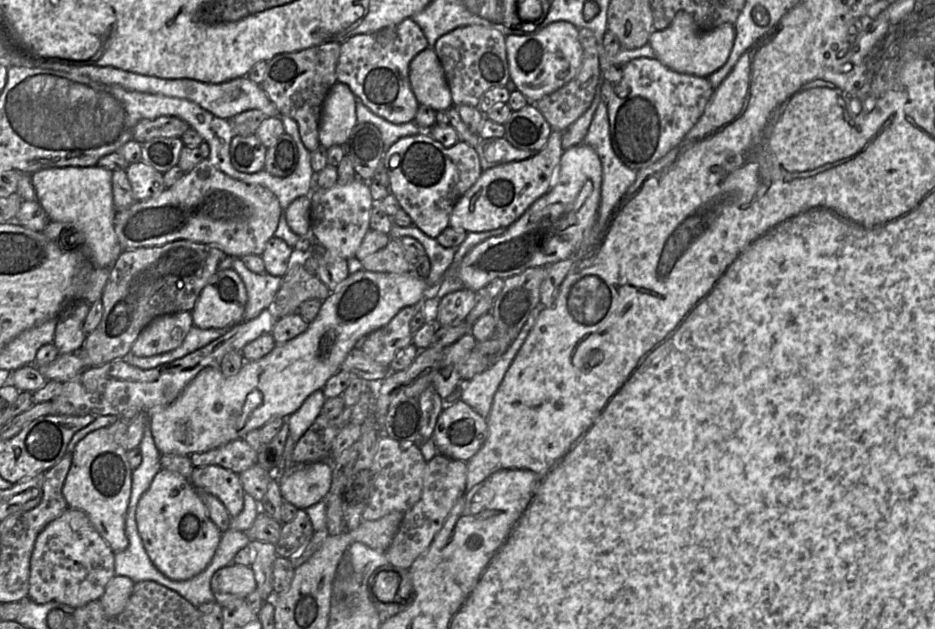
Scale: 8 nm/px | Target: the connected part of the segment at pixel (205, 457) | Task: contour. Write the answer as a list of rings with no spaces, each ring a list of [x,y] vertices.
[[[242,438],[206,452],[193,453],[189,457],[194,467],[220,466],[236,474],[257,464],[257,451]]]

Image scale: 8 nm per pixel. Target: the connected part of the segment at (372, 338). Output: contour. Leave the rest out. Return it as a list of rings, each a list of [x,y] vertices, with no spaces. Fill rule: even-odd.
[[[419,306],[403,308],[387,325],[366,336],[362,351],[375,362],[389,367],[396,353],[412,343],[410,321]]]

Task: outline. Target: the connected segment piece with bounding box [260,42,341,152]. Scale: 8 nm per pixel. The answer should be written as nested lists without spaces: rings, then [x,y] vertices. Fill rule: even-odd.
[[[329,42],[297,52],[274,56],[267,62],[265,79],[260,84],[280,114],[292,118],[298,125],[301,140],[308,151],[320,145],[319,125],[326,96],[337,82],[336,67],[341,43]]]

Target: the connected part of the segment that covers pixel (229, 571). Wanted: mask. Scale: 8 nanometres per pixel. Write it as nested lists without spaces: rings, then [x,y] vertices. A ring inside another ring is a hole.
[[[230,563],[217,570],[211,579],[216,602],[225,607],[232,600],[245,599],[256,590],[254,572],[249,566]]]

